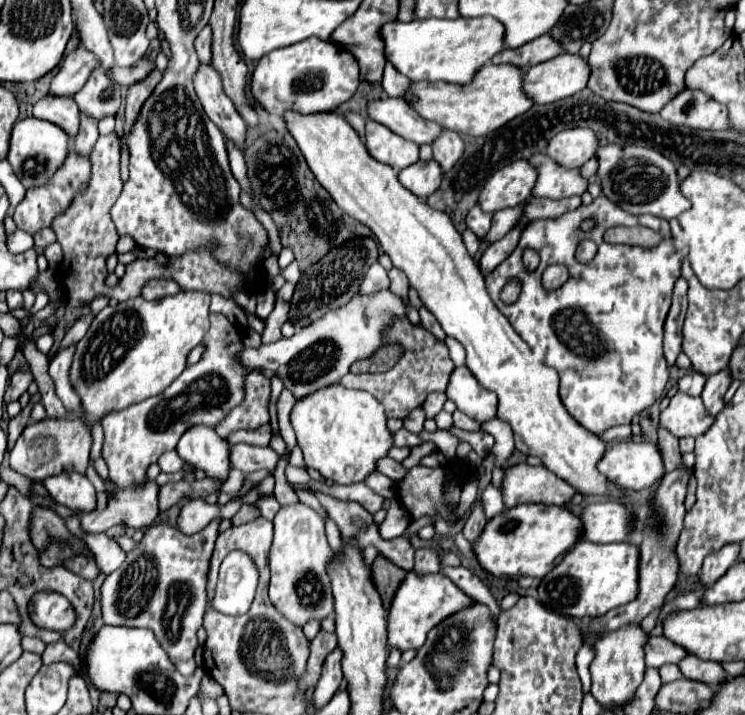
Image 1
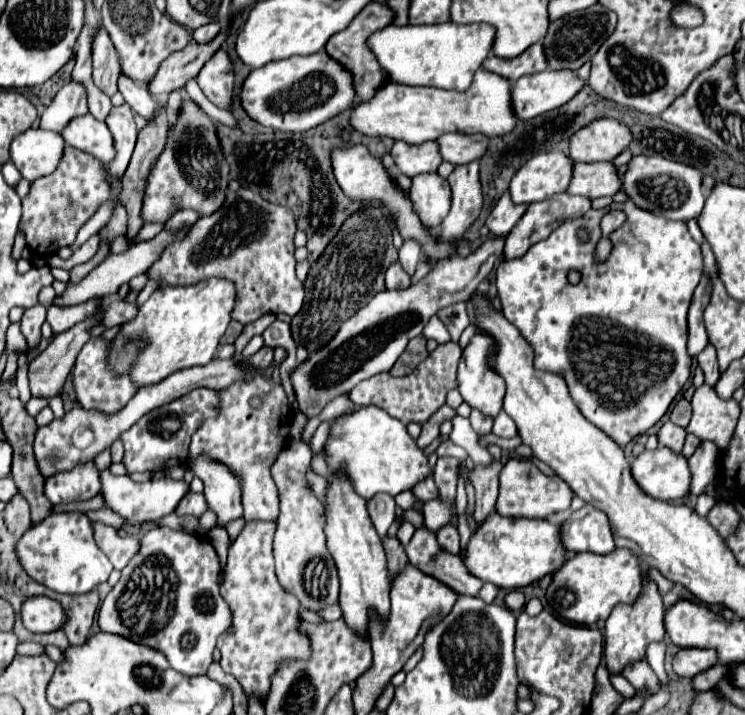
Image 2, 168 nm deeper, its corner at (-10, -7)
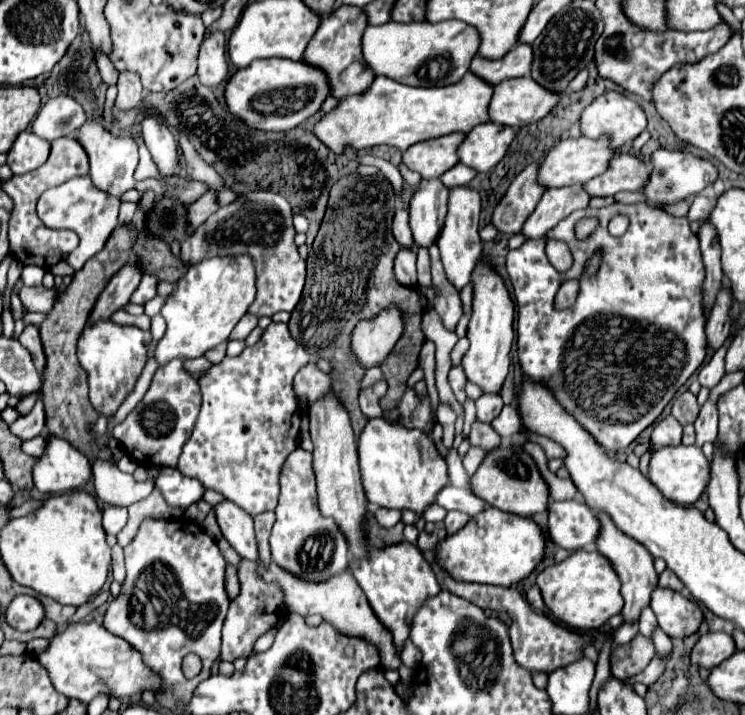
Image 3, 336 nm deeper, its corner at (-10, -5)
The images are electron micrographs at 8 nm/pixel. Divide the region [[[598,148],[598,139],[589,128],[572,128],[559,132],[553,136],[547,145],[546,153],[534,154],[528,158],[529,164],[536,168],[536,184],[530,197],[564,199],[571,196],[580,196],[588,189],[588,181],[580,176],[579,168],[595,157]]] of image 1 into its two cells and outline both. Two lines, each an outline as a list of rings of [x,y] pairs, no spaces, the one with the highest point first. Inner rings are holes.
[[[572,128],[553,136],[546,154],[556,164],[566,169],[579,169],[587,160],[595,157],[598,139],[589,128]]]
[[[546,153],[534,154],[528,161],[537,174],[530,197],[557,200],[580,196],[588,189],[588,181],[580,176],[578,169],[563,168]]]

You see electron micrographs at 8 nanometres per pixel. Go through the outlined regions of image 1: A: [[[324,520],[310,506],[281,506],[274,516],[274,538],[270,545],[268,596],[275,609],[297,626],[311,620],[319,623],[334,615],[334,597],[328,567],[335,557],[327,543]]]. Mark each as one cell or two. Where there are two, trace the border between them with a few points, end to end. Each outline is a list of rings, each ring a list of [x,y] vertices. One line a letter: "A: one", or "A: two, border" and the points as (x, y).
A: one

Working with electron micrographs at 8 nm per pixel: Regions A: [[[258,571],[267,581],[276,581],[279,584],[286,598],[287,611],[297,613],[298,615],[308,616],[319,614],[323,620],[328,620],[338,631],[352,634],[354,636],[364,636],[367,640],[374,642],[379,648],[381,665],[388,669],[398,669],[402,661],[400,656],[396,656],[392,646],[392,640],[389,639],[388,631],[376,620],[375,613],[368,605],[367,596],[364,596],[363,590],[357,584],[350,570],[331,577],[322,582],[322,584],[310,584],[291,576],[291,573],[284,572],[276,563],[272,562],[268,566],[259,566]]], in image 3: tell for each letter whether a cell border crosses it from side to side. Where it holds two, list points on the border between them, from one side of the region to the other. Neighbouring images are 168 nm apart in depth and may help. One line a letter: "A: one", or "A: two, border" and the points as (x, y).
A: one

